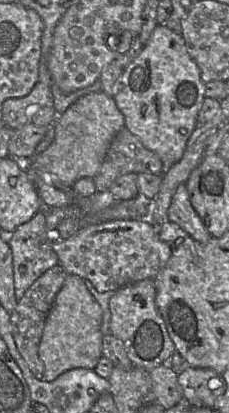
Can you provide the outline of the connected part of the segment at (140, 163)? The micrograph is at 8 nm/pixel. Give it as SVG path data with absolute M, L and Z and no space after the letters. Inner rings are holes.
M127 128L112 140L100 170L92 178L97 192L108 191L111 184L126 174L150 173L163 175L166 166L160 157L143 146Z

